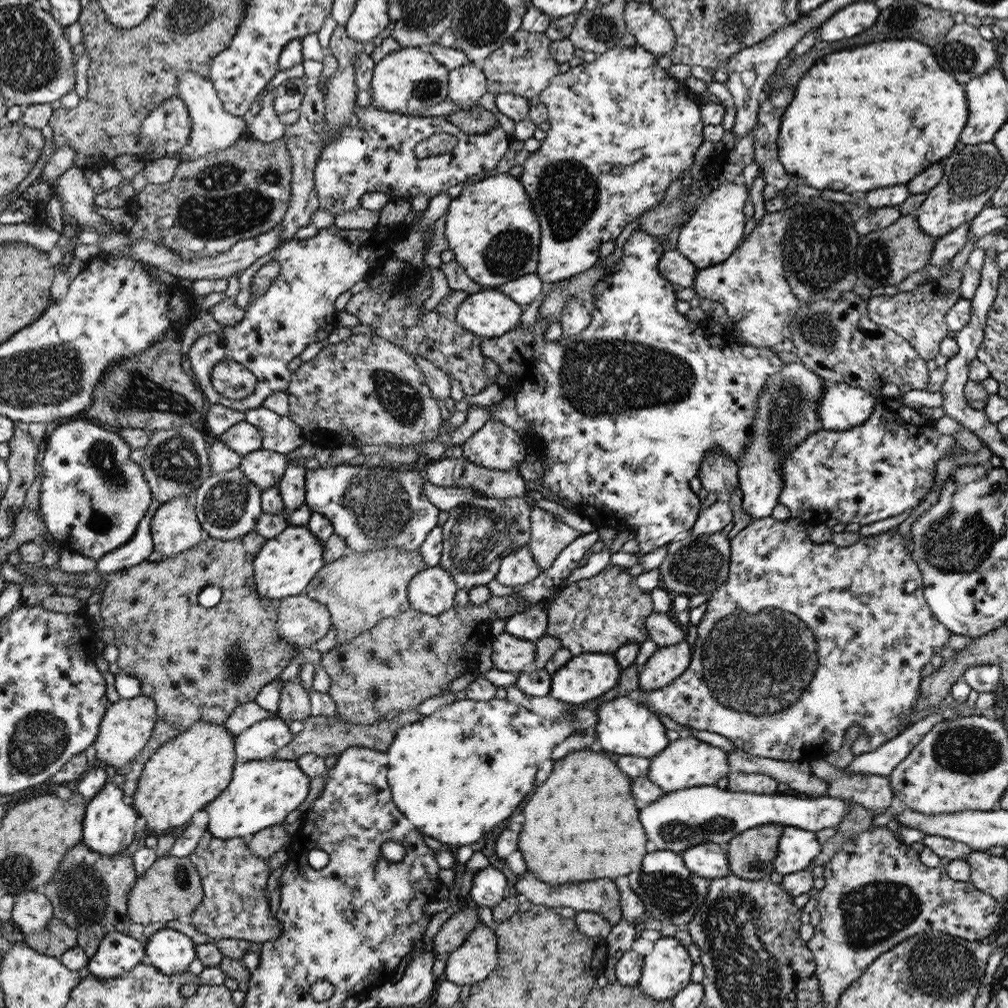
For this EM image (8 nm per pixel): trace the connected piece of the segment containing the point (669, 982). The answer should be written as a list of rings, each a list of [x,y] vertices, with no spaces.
[[[661,936],[652,952],[643,956],[643,975],[637,984],[650,998],[671,999],[691,983],[693,966],[687,949],[675,936]]]

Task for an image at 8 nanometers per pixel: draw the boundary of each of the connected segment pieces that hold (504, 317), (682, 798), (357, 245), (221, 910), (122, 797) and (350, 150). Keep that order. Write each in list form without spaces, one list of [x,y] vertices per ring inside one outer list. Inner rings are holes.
[[[495,289],[468,295],[457,310],[457,322],[482,340],[499,338],[520,324],[524,306]]]
[[[694,786],[684,790],[664,793],[658,802],[640,810],[640,822],[644,826],[648,842],[656,850],[677,853],[706,842],[725,846],[738,833],[766,823],[798,826],[810,832],[832,828],[848,815],[848,804],[840,798],[796,797],[781,793],[773,795],[732,792],[717,786]]]
[[[416,213],[409,219],[405,219],[401,223],[386,226],[385,231],[378,231],[377,226],[372,229],[343,229],[336,227],[334,224],[329,228],[323,228],[318,233],[308,239],[289,240],[282,243],[279,248],[276,247],[272,253],[258,259],[248,270],[244,270],[238,276],[240,290],[236,294],[233,305],[243,308],[245,316],[242,322],[236,326],[227,326],[220,334],[204,334],[196,339],[190,347],[187,348],[187,356],[189,357],[192,372],[198,379],[200,390],[205,398],[210,400],[210,405],[221,405],[228,408],[234,408],[240,412],[248,409],[263,407],[267,399],[274,393],[286,392],[290,382],[290,370],[288,370],[288,362],[296,356],[302,354],[304,348],[314,344],[315,342],[327,342],[328,336],[336,329],[334,327],[334,318],[336,318],[335,303],[336,298],[350,289],[358,282],[366,280],[366,277],[372,273],[380,272],[381,268],[392,258],[392,247],[407,240],[411,234],[415,224],[419,224],[423,220],[422,213]],[[268,262],[278,262],[280,264],[280,273],[274,278],[266,293],[260,297],[252,295],[252,280],[256,276],[256,272],[264,264]],[[224,359],[232,359],[245,366],[252,374],[255,374],[257,385],[254,393],[242,402],[229,401],[226,397],[218,395],[214,391],[207,378],[213,369],[213,366]]]
[[[206,830],[199,840],[196,850],[189,854],[193,863],[197,866],[198,876],[204,885],[204,900],[191,914],[191,924],[201,930],[209,942],[220,939],[237,938],[249,940],[250,942],[263,942],[277,939],[281,935],[282,923],[275,917],[270,917],[270,903],[266,893],[267,881],[272,874],[268,868],[268,859],[258,858],[248,847],[248,841],[240,838],[216,838],[210,831]]]
[[[107,782],[97,796],[88,802],[81,842],[89,846],[90,850],[105,856],[124,852],[134,840],[134,822],[138,818],[138,812],[134,811],[132,804],[128,804],[128,800],[120,784]]]
[[[373,103],[368,106],[358,105],[352,117],[352,123],[338,136],[334,136],[332,142],[322,149],[316,163],[314,182],[319,198],[319,208],[328,210],[336,216],[342,211],[356,208],[360,204],[360,196],[366,192],[384,192],[391,199],[400,197],[412,199],[416,195],[426,195],[430,200],[443,190],[446,191],[450,186],[478,179],[489,170],[494,170],[506,150],[508,150],[508,136],[504,140],[502,128],[492,127],[482,134],[466,134],[464,130],[460,130],[446,117],[391,113],[390,111],[381,111],[380,107]],[[438,133],[455,136],[457,138],[456,146],[441,155],[418,158],[416,153],[418,144]]]

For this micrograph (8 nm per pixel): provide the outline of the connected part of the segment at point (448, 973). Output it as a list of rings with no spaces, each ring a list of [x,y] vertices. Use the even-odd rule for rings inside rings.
[[[481,921],[465,938],[465,943],[445,957],[445,979],[461,987],[482,982],[499,963],[498,951],[495,931]]]

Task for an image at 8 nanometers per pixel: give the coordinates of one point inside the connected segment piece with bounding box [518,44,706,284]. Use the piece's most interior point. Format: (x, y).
(622, 129)

